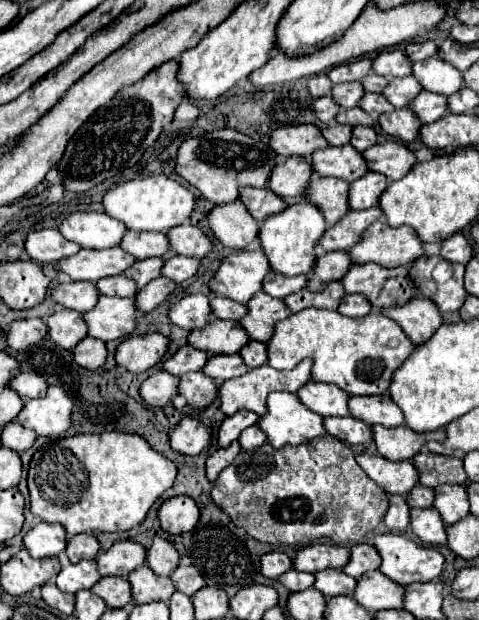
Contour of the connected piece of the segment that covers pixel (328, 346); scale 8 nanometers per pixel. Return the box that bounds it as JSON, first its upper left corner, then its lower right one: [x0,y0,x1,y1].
[266,308,414,396]

